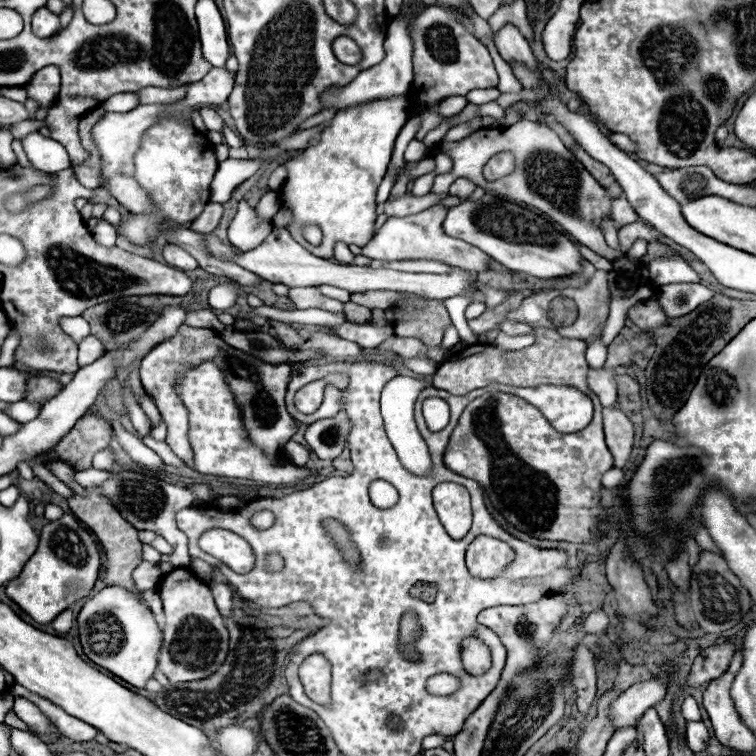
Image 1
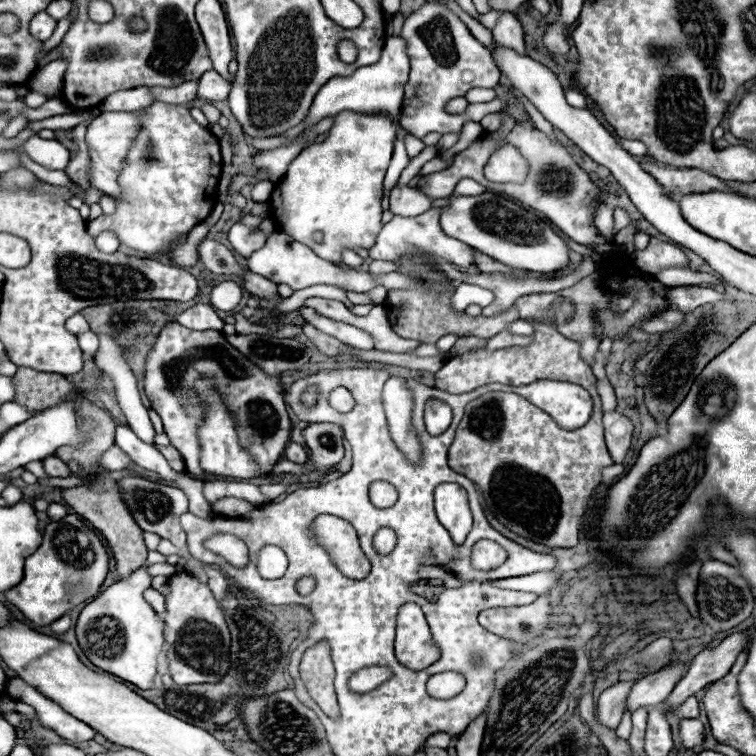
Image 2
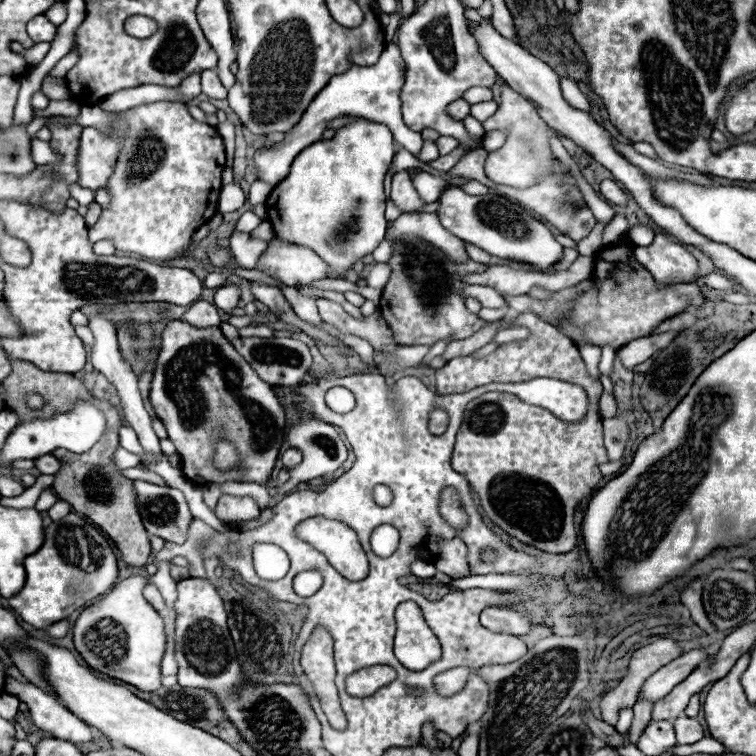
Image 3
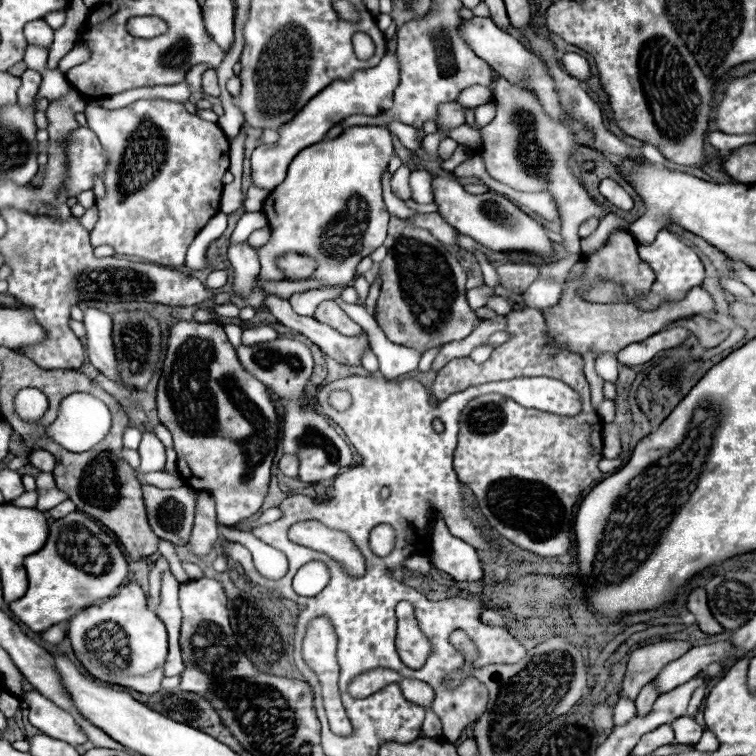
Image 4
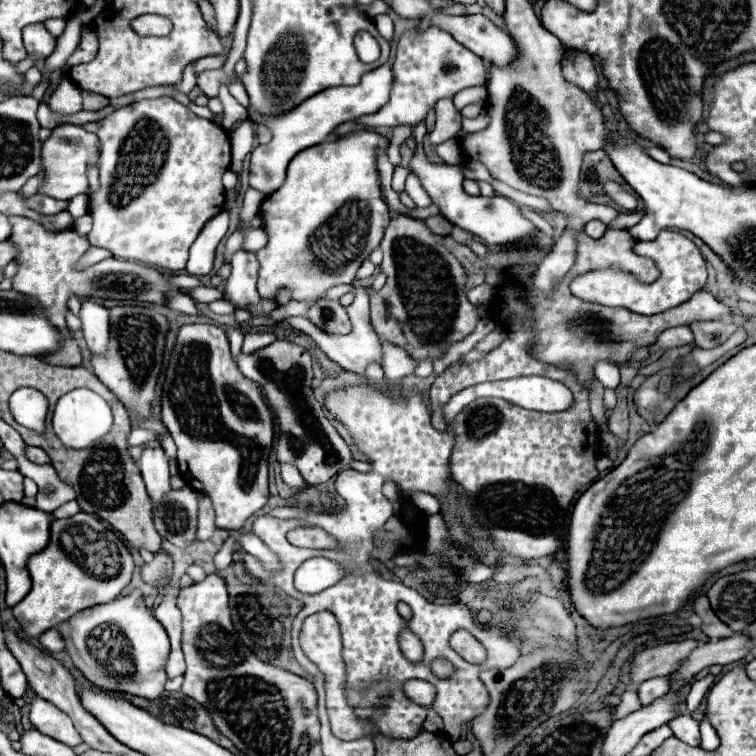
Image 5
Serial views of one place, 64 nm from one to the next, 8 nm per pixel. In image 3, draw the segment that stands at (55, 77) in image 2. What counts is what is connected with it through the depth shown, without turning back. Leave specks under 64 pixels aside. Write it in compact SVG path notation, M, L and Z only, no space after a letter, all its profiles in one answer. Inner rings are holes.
M70 52L70 54L66 54L56 66L54 66L54 70L50 72L50 76L56 76L56 78L64 78L66 76L66 72L76 64L80 60L80 56L78 56L78 52Z

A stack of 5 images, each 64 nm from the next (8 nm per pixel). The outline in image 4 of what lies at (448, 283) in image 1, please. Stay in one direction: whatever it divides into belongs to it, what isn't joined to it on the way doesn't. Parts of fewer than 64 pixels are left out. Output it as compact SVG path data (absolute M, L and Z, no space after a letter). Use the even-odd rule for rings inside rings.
M286 254L286 258L278 260L278 264L292 278L304 278L304 276L310 276L314 272L314 262L310 258L302 258L296 254Z

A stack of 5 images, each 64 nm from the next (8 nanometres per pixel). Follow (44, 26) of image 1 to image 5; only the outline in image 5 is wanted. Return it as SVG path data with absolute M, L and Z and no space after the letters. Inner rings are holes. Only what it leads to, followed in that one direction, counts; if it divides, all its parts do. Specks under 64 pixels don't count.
M30 24L24 30L24 46L28 50L28 58L18 62L18 70L26 72L40 58L48 58L54 52L56 38L44 28L44 24Z

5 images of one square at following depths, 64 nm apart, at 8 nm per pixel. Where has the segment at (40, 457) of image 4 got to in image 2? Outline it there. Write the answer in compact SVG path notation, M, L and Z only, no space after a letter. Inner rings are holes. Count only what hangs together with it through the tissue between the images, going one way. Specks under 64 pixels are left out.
M54 456L44 458L44 460L42 460L42 466L44 466L44 472L46 472L48 476L58 476L58 478L68 478L68 476L70 476L68 466L66 466L62 460L54 458Z

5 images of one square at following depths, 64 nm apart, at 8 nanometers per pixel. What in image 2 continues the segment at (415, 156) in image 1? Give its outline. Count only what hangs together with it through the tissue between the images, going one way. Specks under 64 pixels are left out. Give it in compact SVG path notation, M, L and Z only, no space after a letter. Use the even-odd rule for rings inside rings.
M406 134L406 136L404 136L404 142L406 142L406 150L408 150L408 156L410 156L410 158L418 156L418 154L424 150L424 146L426 146L420 138L416 138L416 136L412 136L412 134Z

